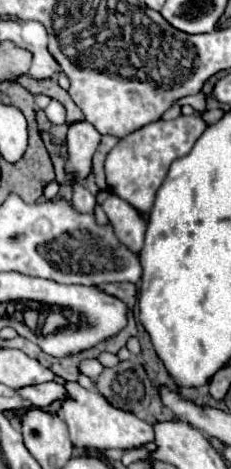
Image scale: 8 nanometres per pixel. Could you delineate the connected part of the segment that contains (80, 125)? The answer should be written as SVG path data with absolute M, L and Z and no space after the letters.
M77 122L69 126L67 132L67 160L65 160L65 172L71 174L69 186L73 186L77 180L85 180L91 172L91 158L99 146L101 134L87 122Z

